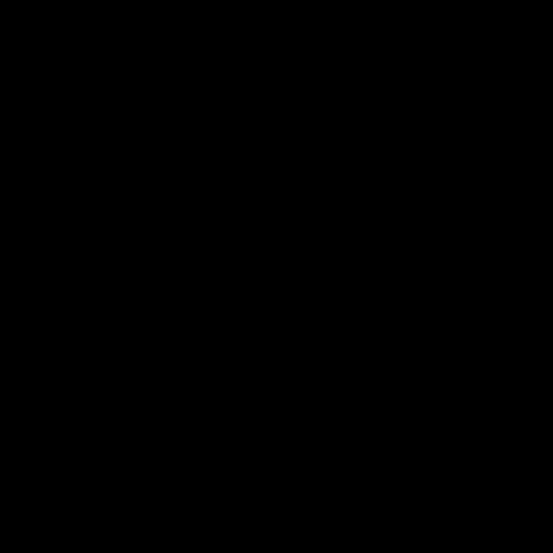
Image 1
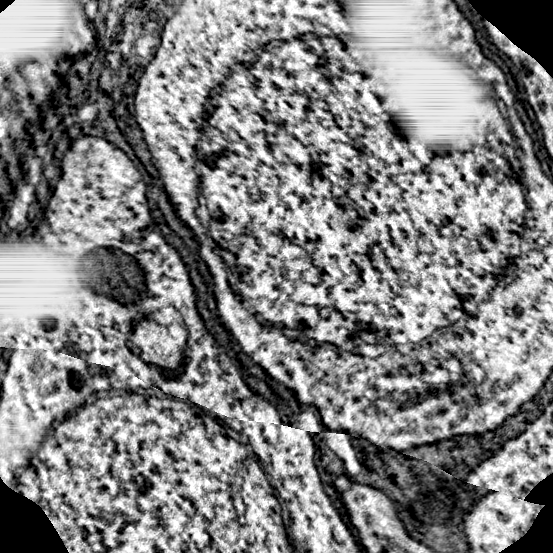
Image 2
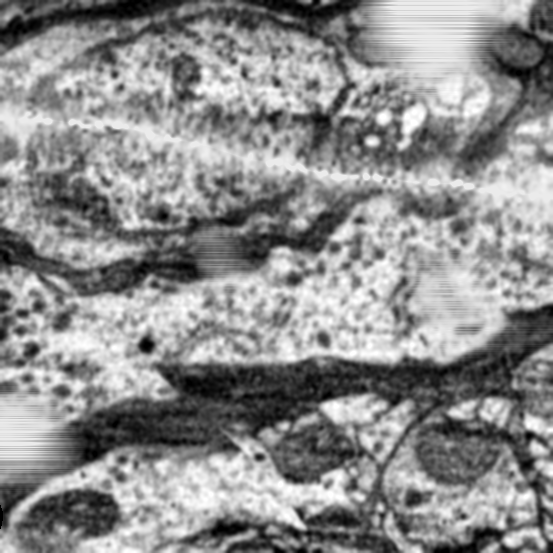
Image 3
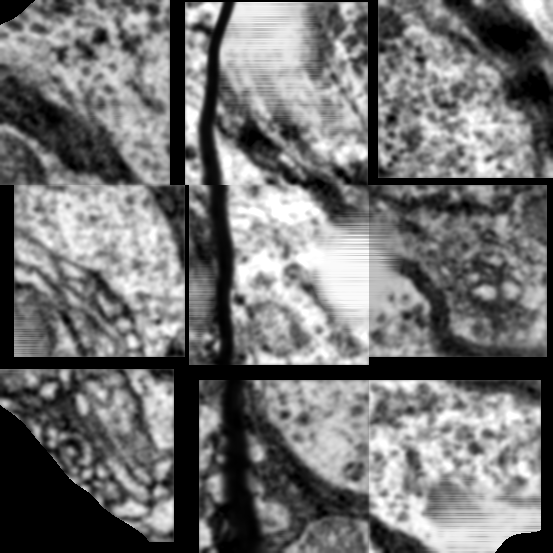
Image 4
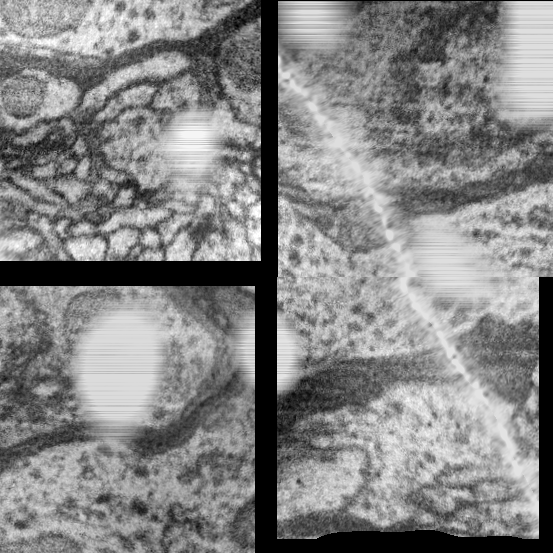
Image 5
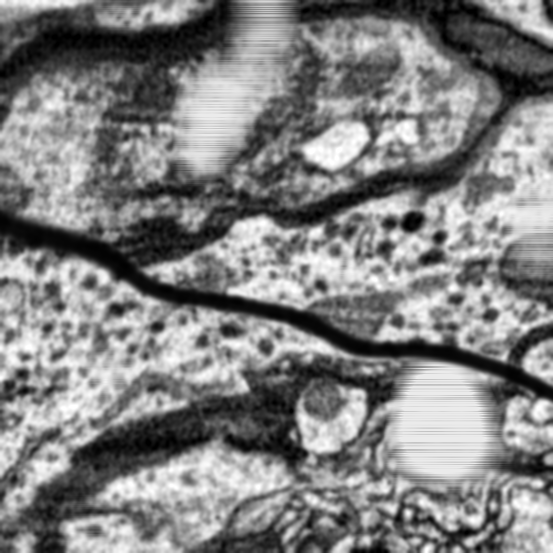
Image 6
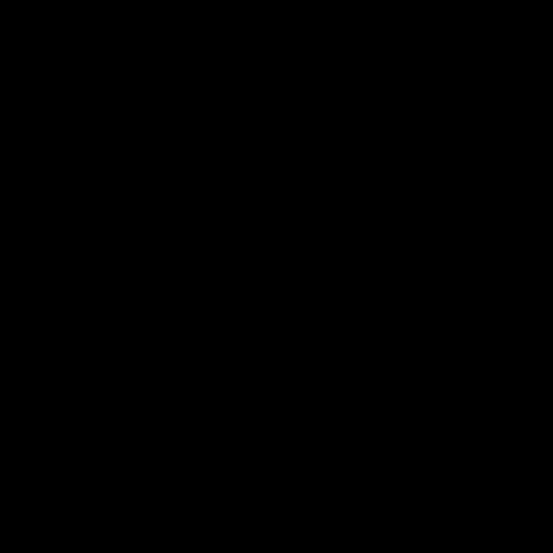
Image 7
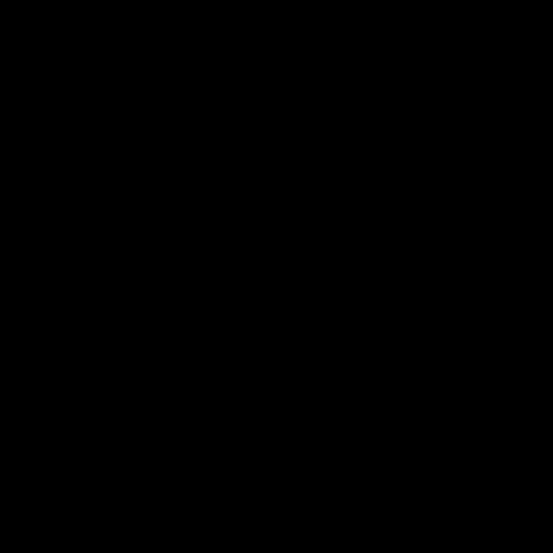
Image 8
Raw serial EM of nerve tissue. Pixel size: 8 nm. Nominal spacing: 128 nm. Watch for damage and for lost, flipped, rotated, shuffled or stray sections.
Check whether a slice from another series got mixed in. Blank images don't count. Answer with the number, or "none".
2

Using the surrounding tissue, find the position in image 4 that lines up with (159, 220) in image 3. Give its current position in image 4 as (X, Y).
(282, 124)

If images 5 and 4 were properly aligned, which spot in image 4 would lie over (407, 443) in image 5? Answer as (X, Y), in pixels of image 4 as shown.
(96, 232)

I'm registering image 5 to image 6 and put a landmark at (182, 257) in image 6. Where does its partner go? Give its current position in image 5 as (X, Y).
(479, 192)

